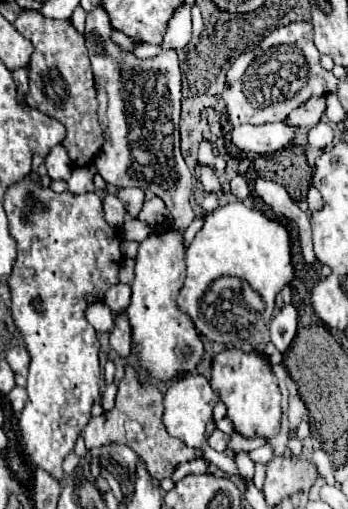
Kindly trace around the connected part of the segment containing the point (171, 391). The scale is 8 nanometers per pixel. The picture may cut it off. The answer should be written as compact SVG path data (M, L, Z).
M185 375L177 381L171 383L171 387L167 389L165 393L165 399L163 399L163 407L165 407L165 413L163 413L163 425L167 429L167 433L175 439L181 439L187 447L193 447L193 449L199 449L203 453L203 457L219 467L223 473L227 475L237 475L239 477L239 471L237 471L237 465L235 465L235 459L227 457L225 453L217 453L213 451L209 445L207 445L207 437L205 437L205 427L207 423L211 421L211 415L213 415L213 407L215 403L219 401L219 395L211 389L209 381L203 377L203 375Z

